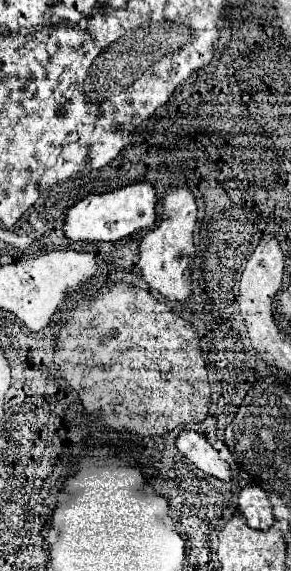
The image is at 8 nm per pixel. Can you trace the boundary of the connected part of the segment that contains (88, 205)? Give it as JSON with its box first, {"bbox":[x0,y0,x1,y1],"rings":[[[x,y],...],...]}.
{"bbox":[65,182,157,242],"rings":[[[137,182],[119,190],[105,194],[91,194],[69,208],[65,216],[65,236],[69,240],[89,240],[89,242],[115,242],[131,236],[139,230],[149,230],[155,226],[155,204],[157,192],[149,182]]]}

